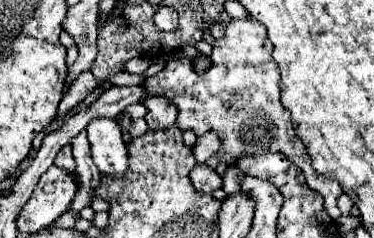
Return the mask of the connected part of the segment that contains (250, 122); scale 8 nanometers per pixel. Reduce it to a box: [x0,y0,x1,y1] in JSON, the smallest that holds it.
[145,16,341,222]

